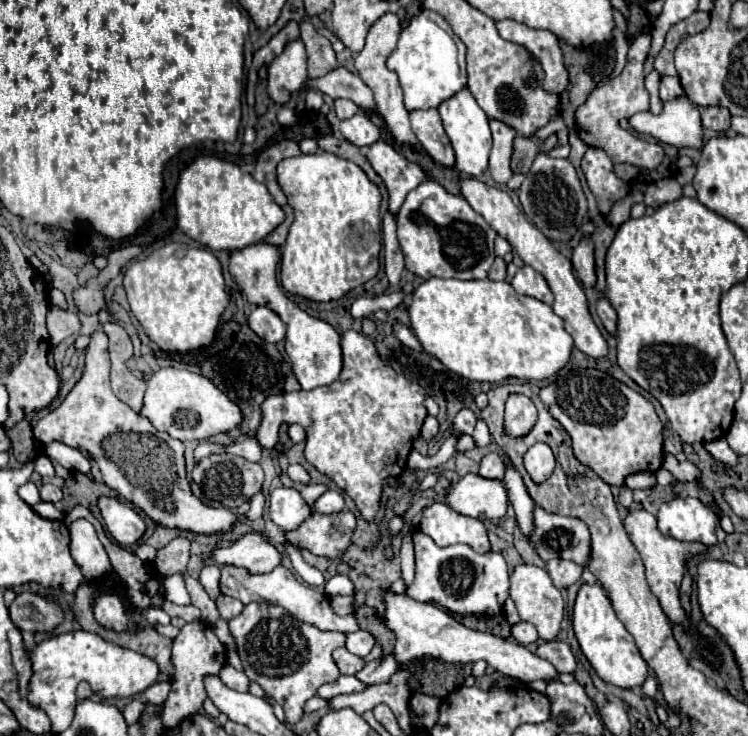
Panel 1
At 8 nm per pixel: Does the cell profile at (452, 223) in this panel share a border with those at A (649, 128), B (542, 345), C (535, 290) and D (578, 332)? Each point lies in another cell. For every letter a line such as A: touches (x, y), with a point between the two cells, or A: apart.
A: apart
B: touches (456, 278)
C: apart
D: touches (480, 215)

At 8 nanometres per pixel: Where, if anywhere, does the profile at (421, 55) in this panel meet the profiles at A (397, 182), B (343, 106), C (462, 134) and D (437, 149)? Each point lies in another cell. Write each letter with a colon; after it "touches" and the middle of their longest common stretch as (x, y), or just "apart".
A: apart
B: apart
C: touches (452, 96)
D: touches (423, 109)

